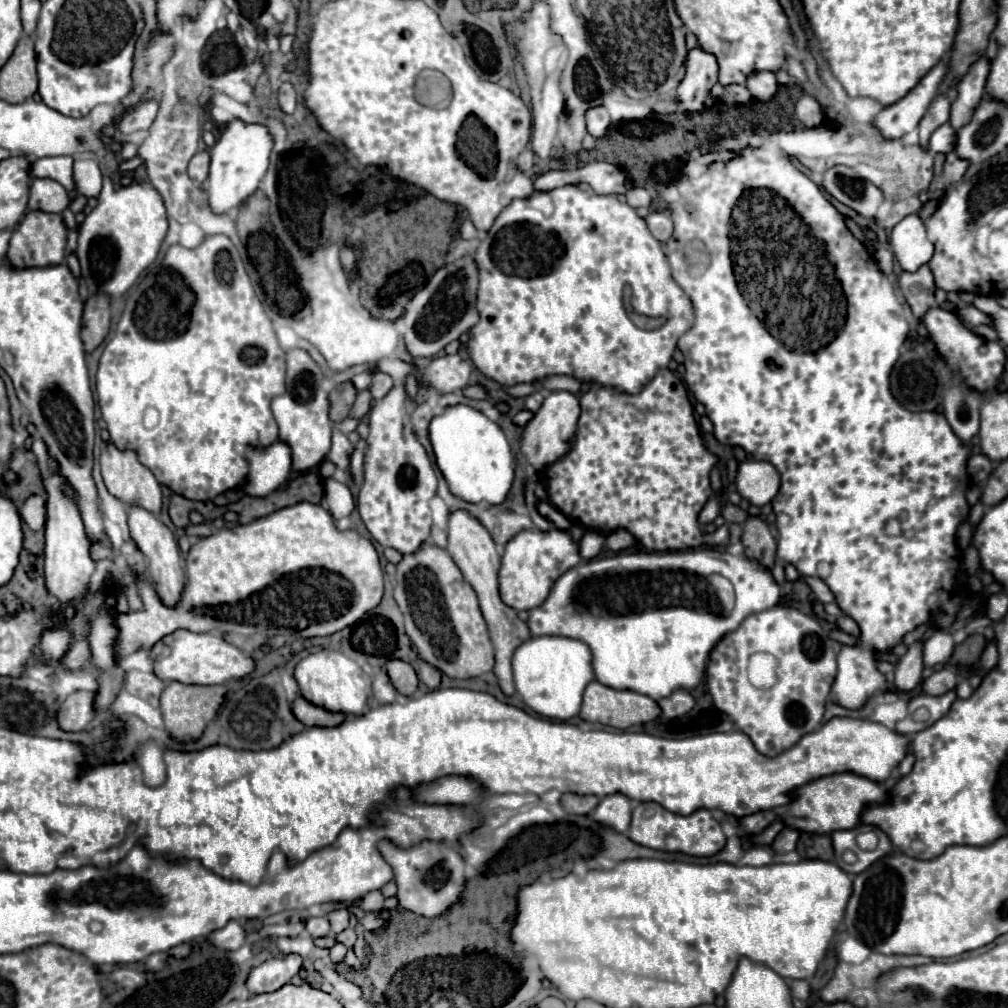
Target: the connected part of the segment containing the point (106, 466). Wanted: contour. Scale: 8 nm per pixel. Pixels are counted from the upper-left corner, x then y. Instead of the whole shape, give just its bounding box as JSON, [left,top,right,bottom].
[100,444,162,514]

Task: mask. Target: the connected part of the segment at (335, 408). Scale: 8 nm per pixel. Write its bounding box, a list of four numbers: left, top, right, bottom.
[328,382,356,422]

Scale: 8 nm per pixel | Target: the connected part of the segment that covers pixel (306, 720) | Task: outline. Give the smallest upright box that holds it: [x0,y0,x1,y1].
[292,696,346,726]

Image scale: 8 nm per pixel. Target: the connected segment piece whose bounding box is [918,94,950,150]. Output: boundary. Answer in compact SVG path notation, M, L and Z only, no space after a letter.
M938 94L932 100L926 116L920 120L920 126L918 126L918 130L920 130L920 142L918 144L920 144L922 150L928 150L928 138L930 138L930 134L938 126L946 124L948 122L948 116L950 116L950 102L948 102L946 94Z

